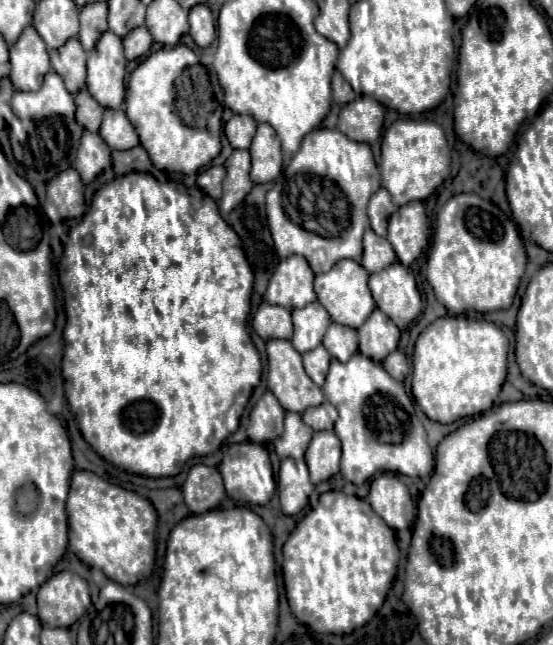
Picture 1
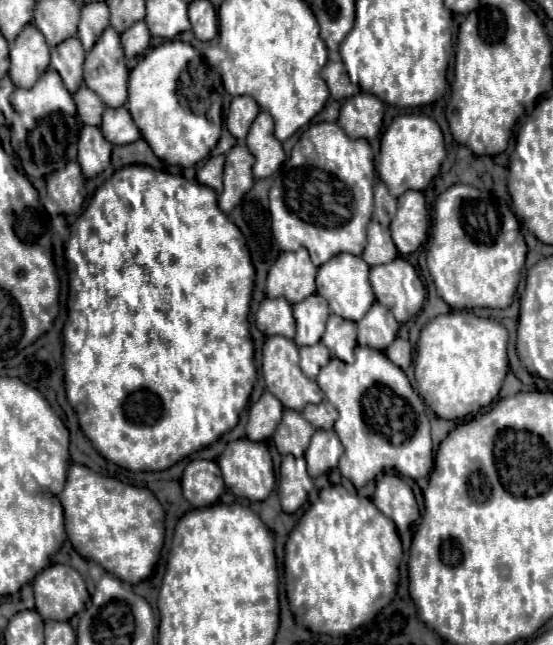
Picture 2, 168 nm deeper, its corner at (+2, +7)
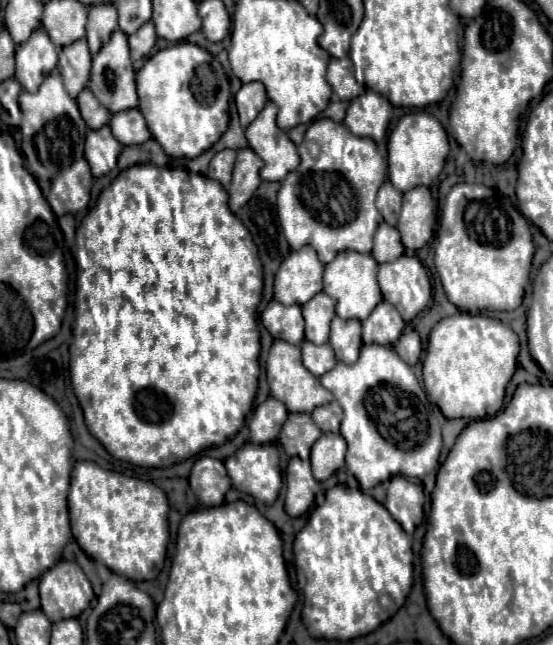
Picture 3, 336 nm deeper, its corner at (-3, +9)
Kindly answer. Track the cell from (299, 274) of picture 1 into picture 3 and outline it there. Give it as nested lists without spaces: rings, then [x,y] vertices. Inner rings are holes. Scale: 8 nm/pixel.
[[[313,247],[293,251],[275,273],[275,299],[283,305],[303,305],[321,291],[323,263]]]

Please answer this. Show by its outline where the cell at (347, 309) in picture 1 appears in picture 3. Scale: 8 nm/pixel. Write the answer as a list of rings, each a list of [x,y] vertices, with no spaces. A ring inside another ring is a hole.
[[[343,251],[331,263],[325,265],[323,275],[323,293],[335,299],[335,311],[343,319],[367,319],[367,315],[381,301],[381,291],[377,285],[377,263],[371,255],[363,255],[357,251]]]

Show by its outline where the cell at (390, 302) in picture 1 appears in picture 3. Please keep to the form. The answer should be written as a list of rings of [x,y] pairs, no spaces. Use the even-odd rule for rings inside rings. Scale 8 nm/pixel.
[[[401,255],[395,261],[381,263],[377,281],[383,301],[391,303],[405,321],[411,321],[423,311],[431,299],[429,277],[417,257]]]

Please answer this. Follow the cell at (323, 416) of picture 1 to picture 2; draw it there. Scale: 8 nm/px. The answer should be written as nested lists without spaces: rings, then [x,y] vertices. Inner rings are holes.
[[[322,401],[318,405],[306,405],[302,415],[316,427],[316,429],[332,429],[334,421],[338,419],[338,411],[328,403]]]

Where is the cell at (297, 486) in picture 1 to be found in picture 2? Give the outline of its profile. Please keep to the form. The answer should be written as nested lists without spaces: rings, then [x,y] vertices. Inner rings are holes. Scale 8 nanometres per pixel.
[[[294,461],[292,465],[282,465],[280,467],[280,501],[282,509],[286,513],[296,513],[308,499],[310,487],[314,487],[312,479],[306,473],[306,463]]]

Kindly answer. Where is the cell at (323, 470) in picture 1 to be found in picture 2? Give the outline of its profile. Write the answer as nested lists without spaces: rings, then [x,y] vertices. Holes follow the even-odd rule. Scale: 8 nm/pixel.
[[[316,431],[310,447],[306,449],[306,463],[310,477],[318,477],[338,465],[338,459],[342,455],[342,443],[334,431]]]

